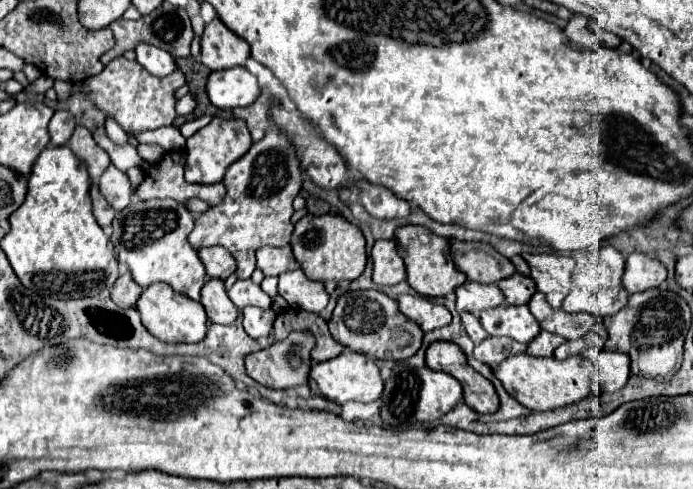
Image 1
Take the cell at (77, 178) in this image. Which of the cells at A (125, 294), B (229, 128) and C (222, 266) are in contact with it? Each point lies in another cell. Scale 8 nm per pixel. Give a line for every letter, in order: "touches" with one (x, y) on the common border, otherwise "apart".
A: touches (115, 280)
B: apart
C: apart

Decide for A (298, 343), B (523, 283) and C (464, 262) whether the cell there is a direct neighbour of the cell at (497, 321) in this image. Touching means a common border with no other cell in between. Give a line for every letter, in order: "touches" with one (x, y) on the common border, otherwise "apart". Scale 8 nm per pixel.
A: apart
B: touches (515, 304)
C: apart

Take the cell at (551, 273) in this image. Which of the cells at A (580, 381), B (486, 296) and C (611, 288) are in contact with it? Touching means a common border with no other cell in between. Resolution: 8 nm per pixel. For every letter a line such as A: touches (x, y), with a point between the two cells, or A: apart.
A: apart
B: apart
C: touches (569, 291)

